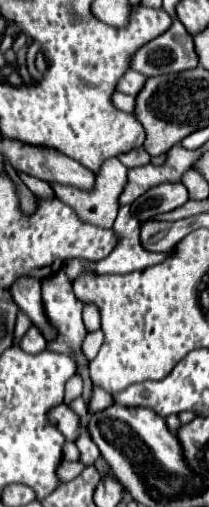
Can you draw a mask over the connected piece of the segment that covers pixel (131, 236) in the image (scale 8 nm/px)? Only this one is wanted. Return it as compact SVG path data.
M129 205L119 207L119 215L113 225L115 235L119 235L119 245L115 245L115 251L111 251L111 255L107 255L105 259L97 263L89 263L81 259L67 261L65 263L67 277L75 279L81 273L81 269L93 269L99 273L133 273L133 271L141 271L151 265L163 263L167 257L175 253L175 249L167 253L149 253L147 249L141 247L139 229L133 225L139 225L139 221L131 215Z

